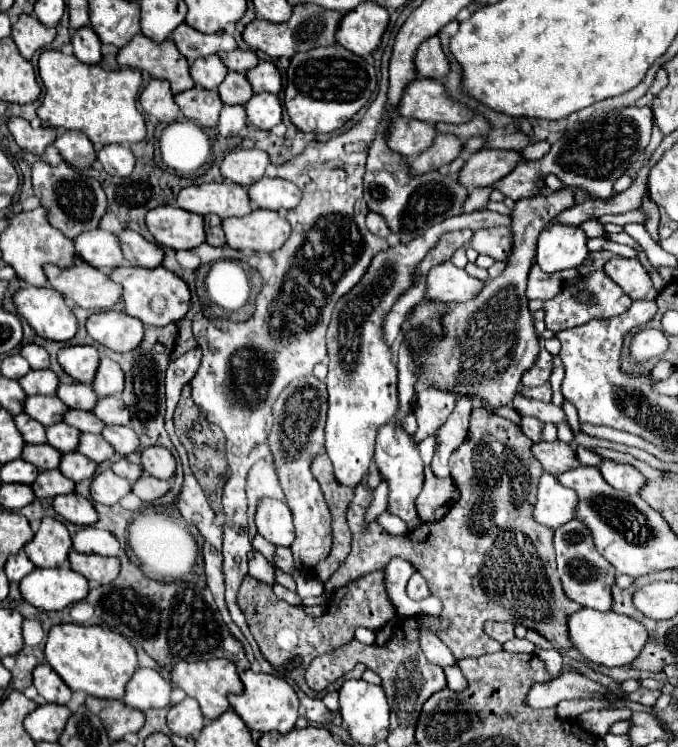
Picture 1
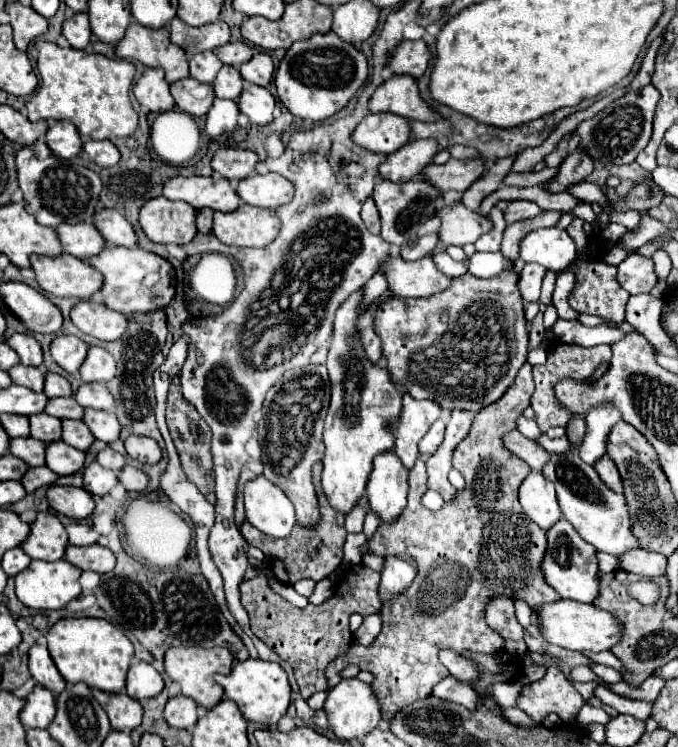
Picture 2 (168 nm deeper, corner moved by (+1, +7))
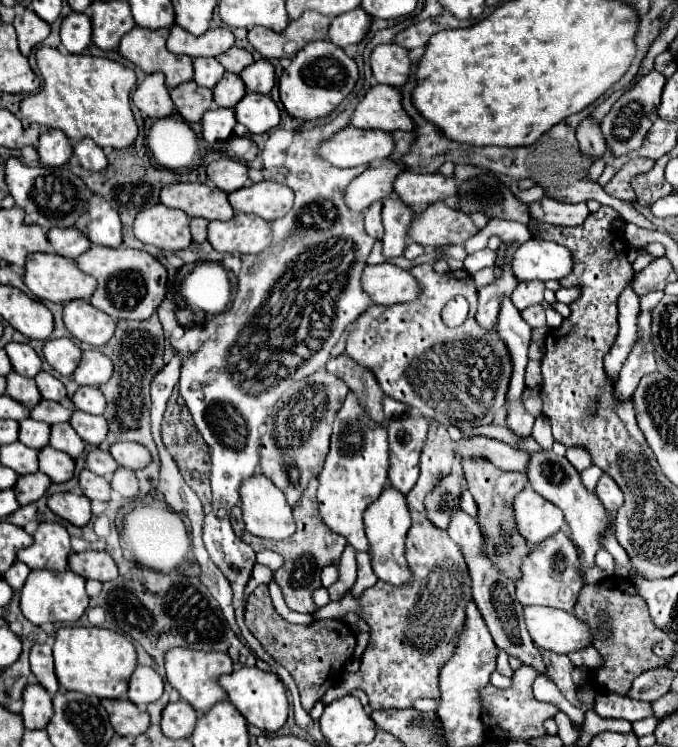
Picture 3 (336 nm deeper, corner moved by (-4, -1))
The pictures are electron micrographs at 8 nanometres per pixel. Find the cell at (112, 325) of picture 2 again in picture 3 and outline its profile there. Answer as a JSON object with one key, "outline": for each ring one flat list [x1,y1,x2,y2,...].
{"outline":[[86,299,66,303,64,323,78,341,90,343,94,347,108,343,116,331,116,319,92,307,92,303]]}

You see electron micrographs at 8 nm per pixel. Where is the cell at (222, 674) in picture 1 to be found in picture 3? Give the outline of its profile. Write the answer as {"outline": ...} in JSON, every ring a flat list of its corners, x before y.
{"outline":[[170,649,166,653,166,679,188,701,198,713,208,713,218,701,226,699,226,691,218,685,222,673,232,671,232,659,224,652,192,651,192,649]]}

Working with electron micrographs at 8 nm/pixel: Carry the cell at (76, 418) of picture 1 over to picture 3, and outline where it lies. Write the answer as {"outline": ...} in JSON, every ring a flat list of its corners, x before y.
{"outline":[[42,401,38,403,38,407,30,411,30,417,36,421,44,421,48,425,56,425,56,423,70,421,72,413,74,413,74,407,66,401]]}

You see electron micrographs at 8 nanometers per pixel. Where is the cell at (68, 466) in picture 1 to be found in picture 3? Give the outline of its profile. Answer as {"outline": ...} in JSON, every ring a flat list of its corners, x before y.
{"outline":[[44,447,38,459,40,459,40,471,46,473,54,483,64,483,74,477,76,463,64,451,58,451,54,447]]}

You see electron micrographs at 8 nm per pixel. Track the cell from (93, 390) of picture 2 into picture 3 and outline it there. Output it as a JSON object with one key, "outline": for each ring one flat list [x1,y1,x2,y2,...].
{"outline":[[78,387,78,391,72,397,72,403,76,409,86,413,104,413,106,409,106,397,98,387]]}

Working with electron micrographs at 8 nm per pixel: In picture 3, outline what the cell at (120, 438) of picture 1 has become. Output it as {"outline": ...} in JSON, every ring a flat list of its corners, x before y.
{"outline":[[74,411,70,425,90,445,100,445,108,437,108,423,102,415,90,415,90,413,82,413,82,411]]}

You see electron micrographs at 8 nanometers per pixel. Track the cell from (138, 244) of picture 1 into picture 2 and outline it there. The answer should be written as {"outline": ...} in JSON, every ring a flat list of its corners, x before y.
{"outline":[[101,209,93,215,93,225,103,235,103,239,109,245,121,245,121,247,135,247,137,237,133,227,127,223,127,219,115,211,115,209]]}

